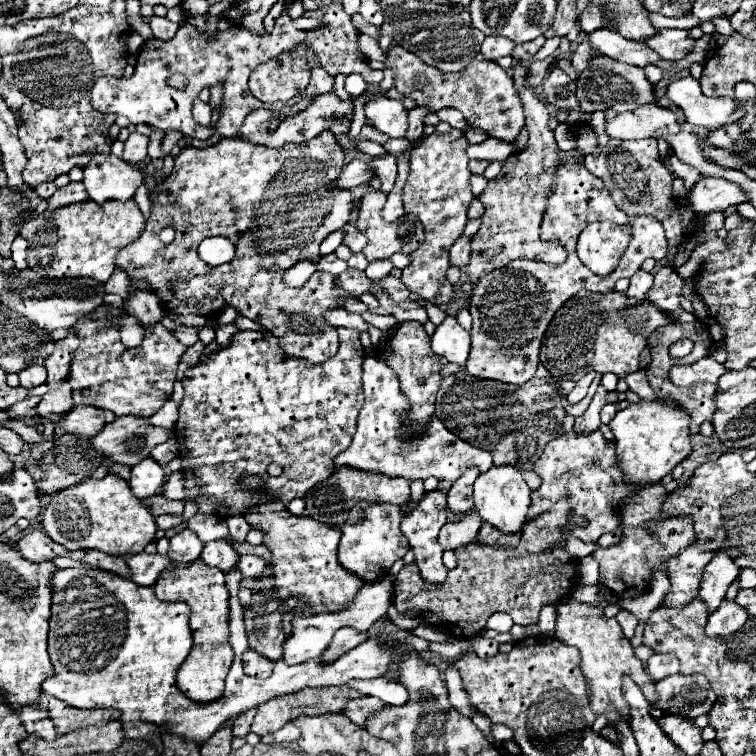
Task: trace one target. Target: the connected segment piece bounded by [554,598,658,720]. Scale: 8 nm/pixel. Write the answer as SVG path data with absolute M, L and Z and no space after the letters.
M574 598L560 602L556 606L556 610L558 610L558 620L556 620L554 636L560 642L566 642L580 650L580 660L582 660L580 668L590 686L590 708L598 716L606 714L606 708L614 706L614 708L618 708L618 716L622 716L622 720L630 718L628 716L630 706L622 698L622 676L630 676L640 686L640 690L644 692L644 696L650 704L658 702L656 686L650 680L650 674L646 672L644 664L636 658L634 648L632 648L630 640L624 636L624 632L620 630L620 624L616 622L616 618L606 618L600 608L576 602Z

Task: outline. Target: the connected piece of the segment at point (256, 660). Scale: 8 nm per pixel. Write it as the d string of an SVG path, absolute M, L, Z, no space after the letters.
M252 650L244 652L242 662L244 662L244 674L254 676L254 678L268 678L272 674L272 668L274 668L272 660L268 660L262 654L252 652Z

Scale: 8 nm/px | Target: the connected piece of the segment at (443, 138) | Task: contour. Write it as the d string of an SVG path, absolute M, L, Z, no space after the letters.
M452 130L448 134L426 136L420 146L410 150L410 176L404 186L404 208L412 214L418 214L428 236L426 236L426 242L418 248L418 252L410 254L412 264L408 268L404 268L402 282L408 286L410 292L418 294L420 298L424 298L432 304L446 304L450 298L454 298L454 288L446 280L446 270L450 266L448 264L448 248L450 248L450 244L454 244L454 240L458 240L458 236L462 236L464 226L468 222L466 210L468 210L470 202L474 200L474 194L470 190L470 170L468 170L468 156L466 156L468 146L470 146L470 142L466 140L464 132Z

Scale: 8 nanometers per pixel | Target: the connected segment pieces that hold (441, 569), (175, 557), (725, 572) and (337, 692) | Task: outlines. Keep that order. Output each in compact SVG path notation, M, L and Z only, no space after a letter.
M432 490L428 494L424 494L424 498L416 506L416 510L412 510L402 520L402 526L400 526L402 534L408 538L410 548L414 552L414 562L418 564L420 576L428 584L442 584L442 580L446 580L446 574L448 574L446 566L442 564L442 548L438 544L438 532L444 524L446 524L446 496L438 490Z
M184 528L180 534L170 538L168 558L178 564L190 564L200 558L202 548L204 548L204 544L198 540L198 536L192 530Z
M718 552L718 556L714 556L714 560L706 566L698 598L706 604L708 614L714 612L714 608L718 608L718 604L724 600L728 586L736 580L738 574L740 574L738 566L724 552Z
M342 684L342 686L328 686L328 688L304 688L302 692L296 694L286 694L280 698L272 698L270 702L264 702L258 706L254 724L252 724L252 732L258 736L270 734L280 730L286 722L294 720L294 716L318 716L318 714L330 714L330 712L344 712L346 710L346 700L350 698L360 698L362 694L358 694L358 690Z

